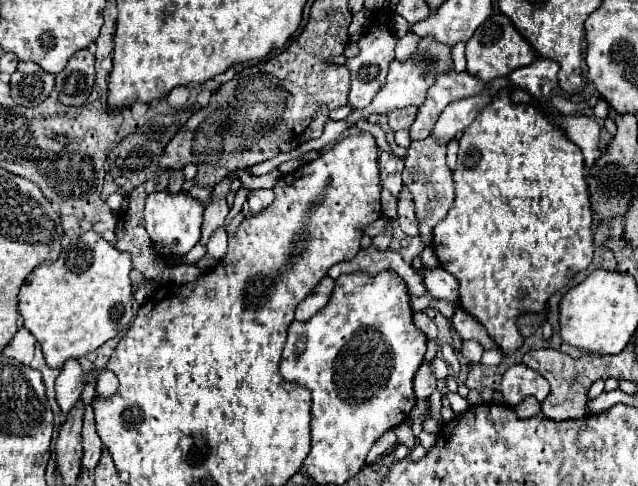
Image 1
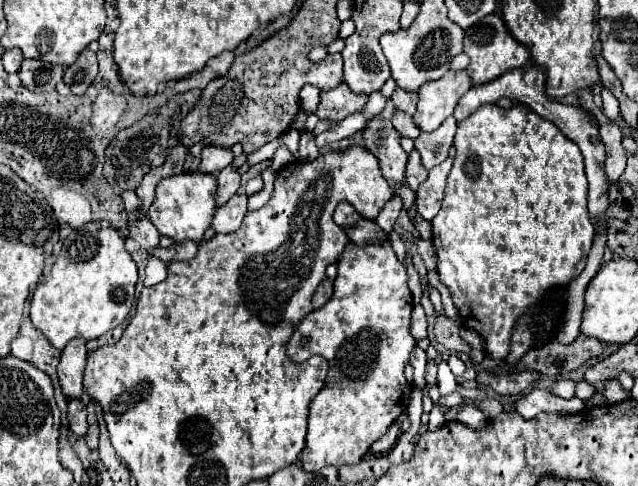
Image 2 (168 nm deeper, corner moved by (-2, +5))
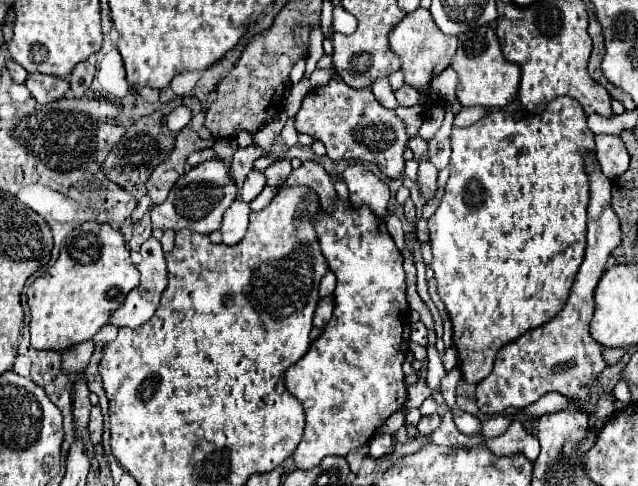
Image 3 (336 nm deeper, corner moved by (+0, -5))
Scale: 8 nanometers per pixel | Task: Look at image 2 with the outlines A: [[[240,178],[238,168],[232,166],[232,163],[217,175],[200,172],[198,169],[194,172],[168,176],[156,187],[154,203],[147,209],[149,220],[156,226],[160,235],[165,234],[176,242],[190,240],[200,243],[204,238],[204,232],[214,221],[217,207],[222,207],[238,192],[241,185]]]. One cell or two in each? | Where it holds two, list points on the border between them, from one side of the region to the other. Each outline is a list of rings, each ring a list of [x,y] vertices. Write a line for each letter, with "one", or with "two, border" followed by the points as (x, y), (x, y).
A: two, border (217, 175), (216, 191), (217, 206)

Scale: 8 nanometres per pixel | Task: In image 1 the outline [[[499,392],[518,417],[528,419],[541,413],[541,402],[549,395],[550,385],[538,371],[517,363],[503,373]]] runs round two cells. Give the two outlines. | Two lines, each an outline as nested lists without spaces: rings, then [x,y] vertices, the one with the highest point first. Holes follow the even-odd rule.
[[[517,363],[509,366],[503,373],[499,392],[507,405],[514,408],[525,397],[532,396],[543,402],[550,393],[550,385],[538,371]]]
[[[525,397],[520,405],[513,408],[516,411],[516,415],[522,419],[528,419],[541,413],[541,401],[534,397]]]

